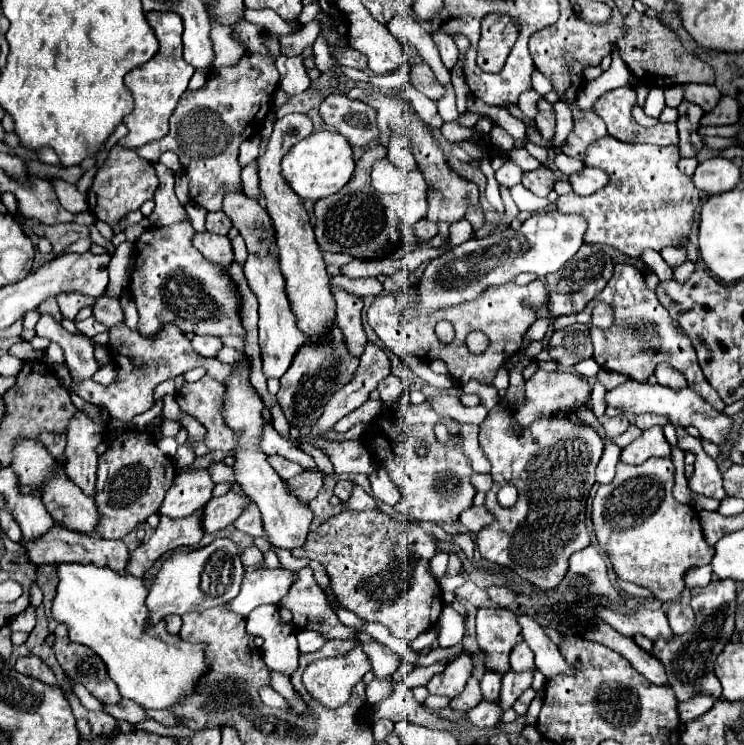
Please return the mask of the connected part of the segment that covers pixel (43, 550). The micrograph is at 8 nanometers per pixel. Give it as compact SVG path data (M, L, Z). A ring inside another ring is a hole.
M58 524L48 530L48 534L36 538L36 540L22 540L20 542L28 554L28 560L40 568L52 562L80 562L80 564L96 564L96 566L108 566L118 574L126 574L126 562L128 562L128 548L122 540L104 540L104 538L92 538L80 532L64 530Z

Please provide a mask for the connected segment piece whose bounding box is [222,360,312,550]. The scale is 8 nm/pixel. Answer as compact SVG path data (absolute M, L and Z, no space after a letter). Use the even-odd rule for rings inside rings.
M240 360L238 362L242 368L232 370L232 374L224 380L224 408L222 408L222 418L226 426L238 434L238 442L234 446L234 476L236 482L242 486L242 490L258 504L262 512L262 526L270 538L270 544L274 548L284 548L284 550L294 550L304 546L308 528L312 524L312 510L304 504L300 504L292 494L288 494L288 488L284 480L272 470L268 464L268 456L260 450L260 438L262 438L262 428L264 428L264 404L260 396L256 394L254 386L250 384L250 362Z

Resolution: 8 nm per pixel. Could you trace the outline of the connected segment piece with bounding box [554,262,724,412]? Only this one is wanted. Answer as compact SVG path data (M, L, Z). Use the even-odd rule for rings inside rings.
M628 262L614 264L614 276L606 284L606 288L600 294L596 294L596 298L592 298L592 302L588 302L588 306L582 312L556 318L554 330L562 330L564 326L576 324L576 322L588 324L590 312L592 312L594 304L598 304L600 300L608 300L616 312L616 322L610 330L600 330L600 328L588 326L588 332L590 332L590 338L594 344L594 360L598 362L598 366L602 370L620 372L620 374L630 376L632 380L648 382L648 378L654 374L656 364L666 360L672 364L672 368L676 368L678 372L682 372L686 376L688 388L696 390L710 406L714 406L716 410L722 412L724 402L720 400L716 390L708 384L708 380L704 378L704 374L696 362L696 354L692 350L690 338L680 330L678 324L674 324L670 314L658 302L656 294L652 290L648 290L648 286L642 280L642 272L634 264L628 264ZM632 334L634 334L634 342L632 342Z

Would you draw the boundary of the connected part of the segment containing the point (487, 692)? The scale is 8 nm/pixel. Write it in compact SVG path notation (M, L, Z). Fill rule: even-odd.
M486 670L482 682L480 682L480 688L482 688L482 700L486 702L496 702L498 696L500 696L500 674L492 672L492 670Z

